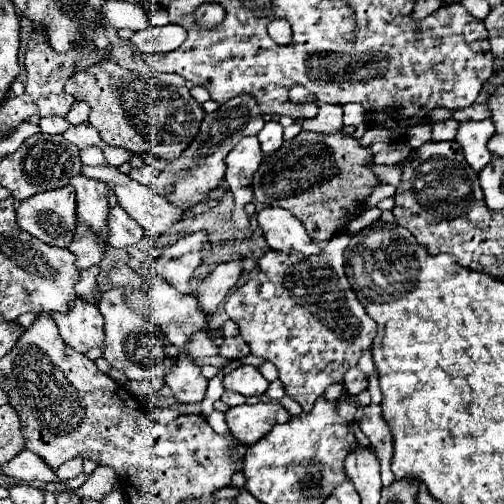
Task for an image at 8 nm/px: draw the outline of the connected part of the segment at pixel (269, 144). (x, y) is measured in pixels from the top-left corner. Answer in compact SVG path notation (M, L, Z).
M267 121L257 137L259 137L263 153L271 155L283 143L283 125L279 121Z

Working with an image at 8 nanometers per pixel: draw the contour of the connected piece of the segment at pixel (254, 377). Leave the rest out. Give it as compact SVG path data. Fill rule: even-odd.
M241 365L239 369L235 369L223 377L223 385L225 385L225 389L241 393L245 397L257 397L267 389L269 383L257 367Z

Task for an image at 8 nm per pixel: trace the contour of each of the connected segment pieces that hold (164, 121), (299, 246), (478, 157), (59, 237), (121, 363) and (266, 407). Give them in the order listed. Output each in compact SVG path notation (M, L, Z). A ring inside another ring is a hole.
M103 61L75 73L67 79L65 93L73 95L77 101L85 101L91 107L89 123L99 131L107 145L123 147L137 155L151 153L151 147L159 145L159 139L167 135L185 135L193 139L205 117L205 111L191 97L187 87L167 87L159 79L129 71L115 61ZM129 91L131 97L125 97Z
M265 207L257 215L267 245L275 251L303 251L305 255L319 253L319 247L309 239L303 223L285 209Z
M483 119L483 121L461 121L457 129L455 141L461 145L467 163L473 167L475 173L479 173L489 161L491 153L487 149L487 139L495 133L493 121Z
M71 185L63 189L53 189L53 191L43 191L37 193L31 199L25 199L17 207L17 223L23 231L31 233L33 237L57 245L57 247L67 247L73 239L75 231L75 191Z
M109 289L101 295L99 309L105 317L105 353L103 357L129 381L135 381L141 377L141 373L157 373L159 377L165 377L165 373L179 361L181 353L179 349L159 331L159 325L143 317L141 313L133 311L123 303L123 291Z
M243 403L229 407L225 413L229 431L245 445L257 443L275 423L285 423L289 417L287 409L279 403Z

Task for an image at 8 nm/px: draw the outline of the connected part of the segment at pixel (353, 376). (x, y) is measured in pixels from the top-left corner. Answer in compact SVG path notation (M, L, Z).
M357 367L351 369L351 371L347 371L343 383L345 383L347 393L351 393L351 395L359 395L361 391L367 389L367 379L365 379L365 375Z

